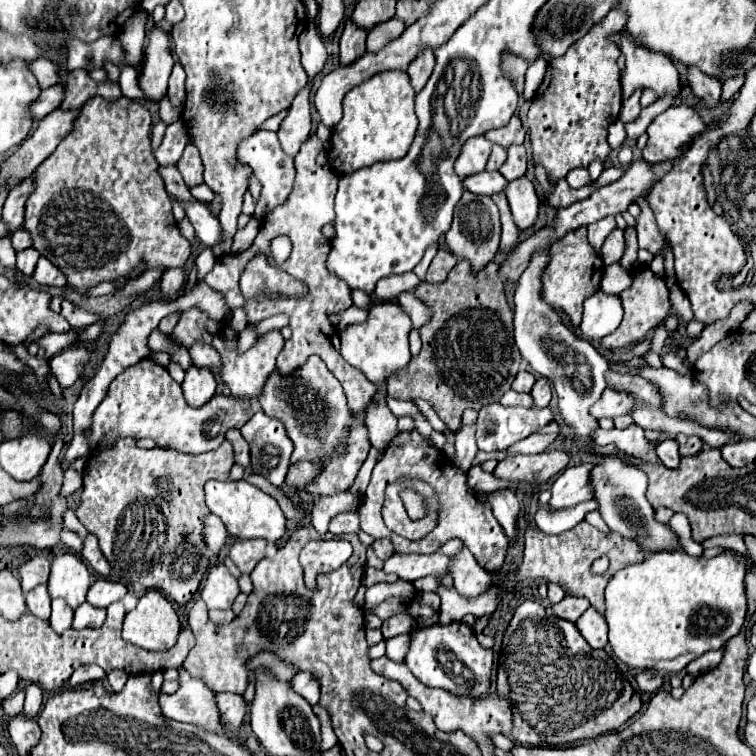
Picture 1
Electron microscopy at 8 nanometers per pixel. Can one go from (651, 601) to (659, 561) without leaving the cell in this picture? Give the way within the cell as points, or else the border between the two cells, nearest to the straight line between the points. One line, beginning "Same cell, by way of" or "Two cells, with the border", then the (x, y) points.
Same cell, by way of (658, 581)

